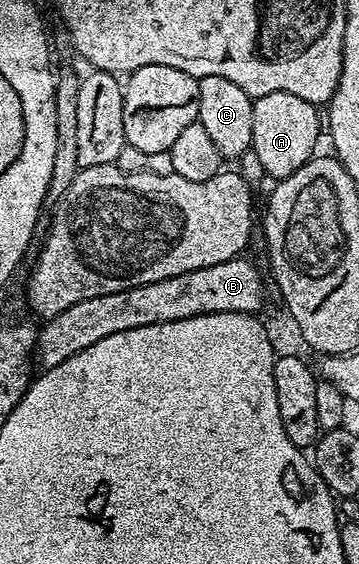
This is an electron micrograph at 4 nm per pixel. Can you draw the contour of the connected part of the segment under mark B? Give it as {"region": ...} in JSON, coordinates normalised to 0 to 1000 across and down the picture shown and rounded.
{"region":[[[682,459],[565,472],[565,479],[454,493],[454,500],[409,500],[320,521],[276,521],[276,528],[209,535],[209,543],[187,543],[187,550],[134,562],[117,573],[125,576],[111,576],[97,619],[100,644],[117,654],[150,652],[220,628],[220,621],[265,613],[276,599],[309,599],[309,592],[343,592],[343,585],[387,585],[387,578],[432,578],[565,557],[724,555],[724,546],[738,539],[738,504],[713,472]]]}

